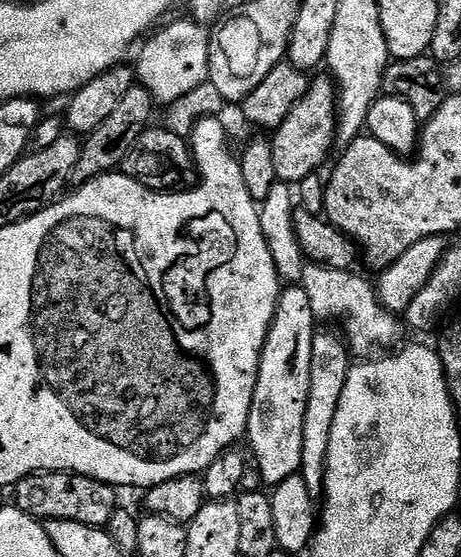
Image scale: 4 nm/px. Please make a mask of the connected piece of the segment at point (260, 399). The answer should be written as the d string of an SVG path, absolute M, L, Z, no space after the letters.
M295 283L282 290L277 303L275 318L271 324L269 335L265 339L265 347L259 364L257 387L253 391L253 403L249 411L246 440L251 441L253 465L259 468L259 477L268 487L274 487L298 474L302 467L302 444L306 419L306 404L309 403L310 368L313 360L313 341L317 332L317 318L313 315L313 307L309 304L309 295L305 295L302 284Z

